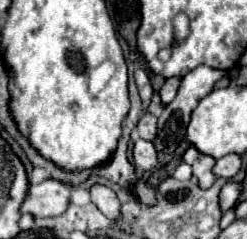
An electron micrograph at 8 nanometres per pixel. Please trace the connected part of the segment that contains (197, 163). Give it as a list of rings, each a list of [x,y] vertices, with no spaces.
[[[193,146],[187,148],[187,152],[183,154],[183,160],[193,168],[193,176],[197,176],[199,186],[201,188],[211,188],[215,182],[215,174],[213,174],[213,166],[215,166],[215,158],[205,156],[201,152],[197,152]]]

